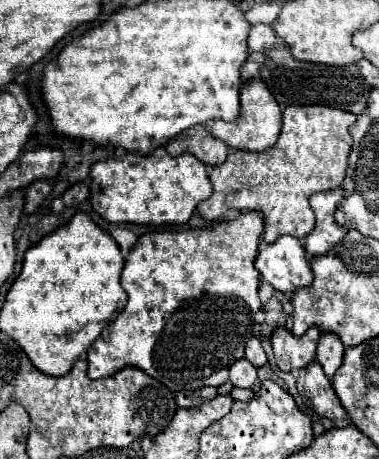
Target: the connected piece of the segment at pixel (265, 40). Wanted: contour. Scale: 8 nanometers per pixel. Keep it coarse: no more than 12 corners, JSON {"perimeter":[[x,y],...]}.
{"perimeter":[[252,26],[250,50],[268,54],[278,44],[272,26]]}

